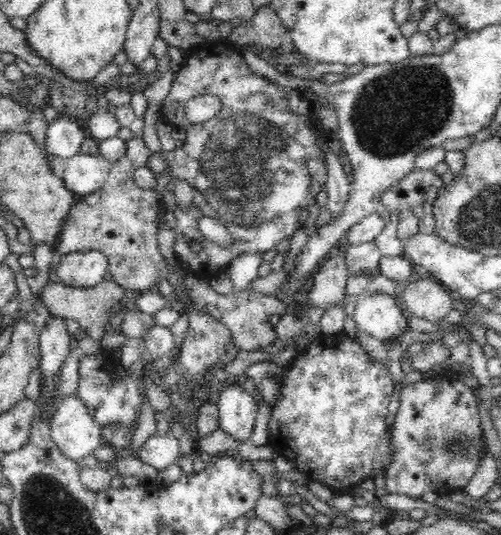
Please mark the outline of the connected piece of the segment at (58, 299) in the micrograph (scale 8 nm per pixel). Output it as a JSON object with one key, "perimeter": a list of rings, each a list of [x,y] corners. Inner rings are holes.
{"perimeter":[[[103,281],[94,287],[72,287],[49,283],[48,287],[35,289],[36,297],[41,300],[45,308],[50,312],[52,318],[64,318],[65,320],[75,320],[80,323],[80,328],[86,331],[86,345],[101,347],[103,337],[108,335],[105,324],[109,320],[108,315],[112,307],[124,302],[125,290],[115,281]]]}

